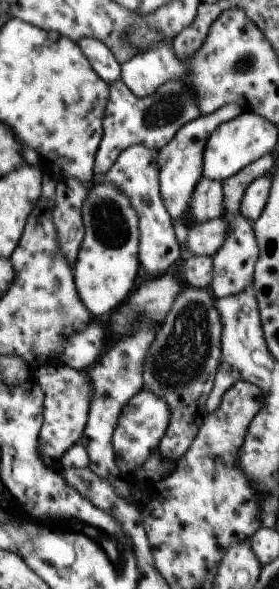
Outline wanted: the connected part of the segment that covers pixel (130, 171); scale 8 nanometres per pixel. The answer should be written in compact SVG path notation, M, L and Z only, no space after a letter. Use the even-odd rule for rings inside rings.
M136 144L121 151L106 173L95 174L91 180L92 183L108 182L126 198L126 201L129 201L138 220L138 265L147 275L154 278L174 269L182 259L170 216L166 213L159 196L157 177L156 151Z

